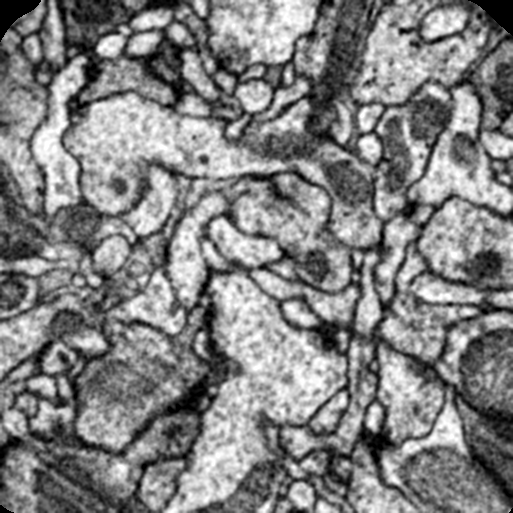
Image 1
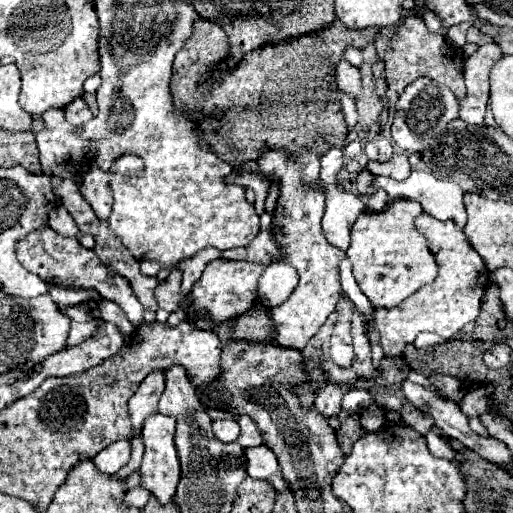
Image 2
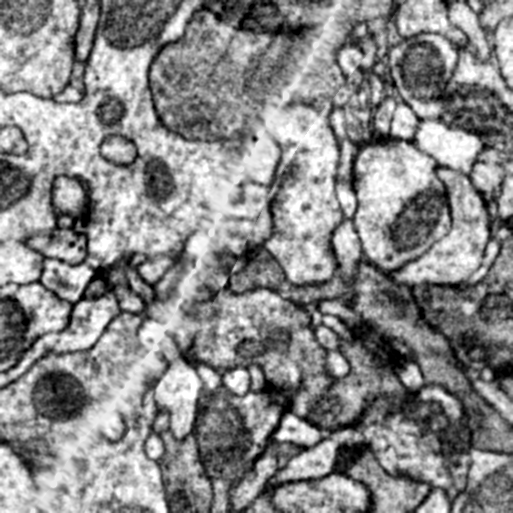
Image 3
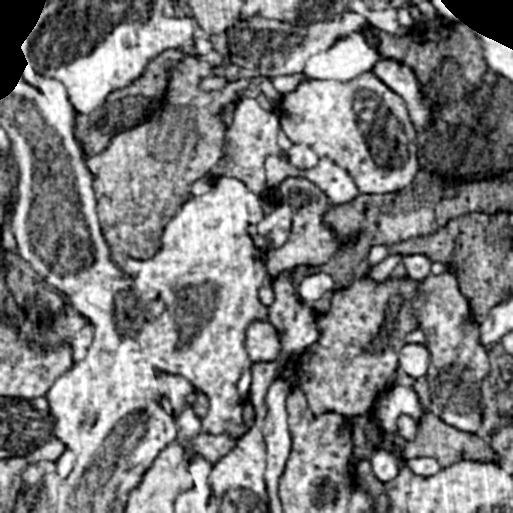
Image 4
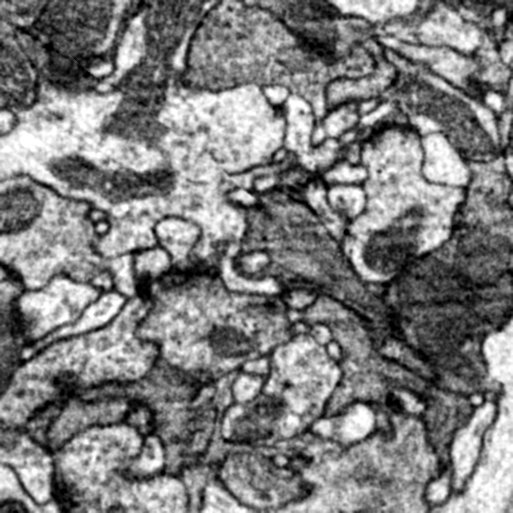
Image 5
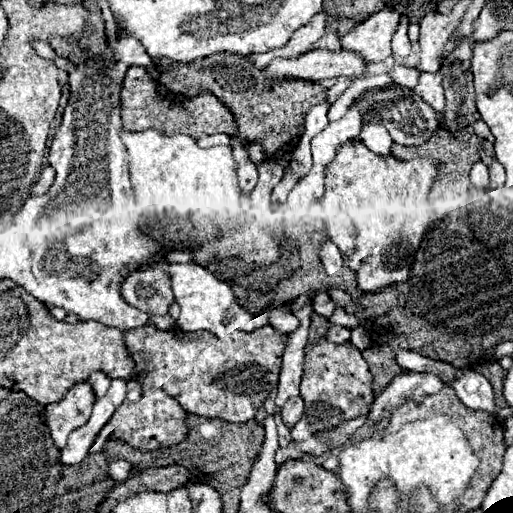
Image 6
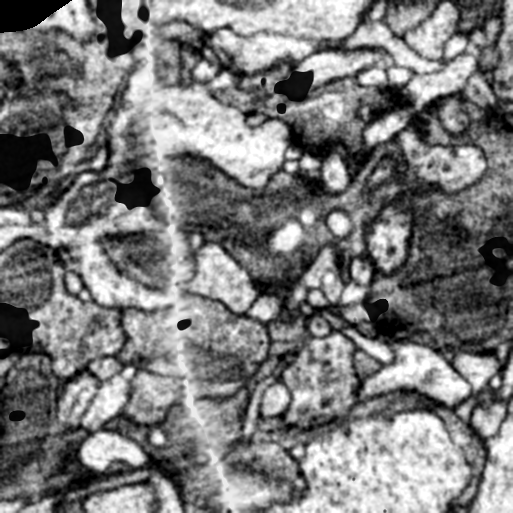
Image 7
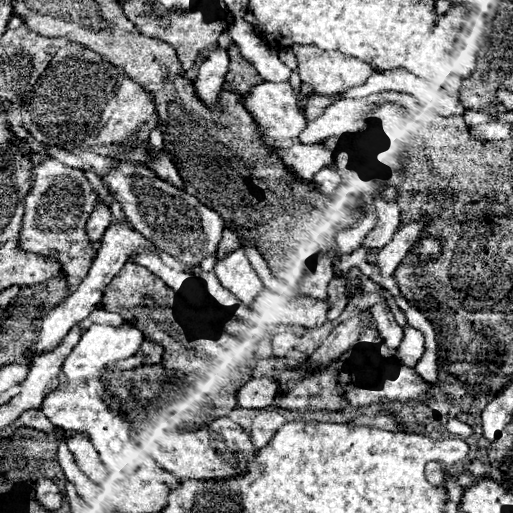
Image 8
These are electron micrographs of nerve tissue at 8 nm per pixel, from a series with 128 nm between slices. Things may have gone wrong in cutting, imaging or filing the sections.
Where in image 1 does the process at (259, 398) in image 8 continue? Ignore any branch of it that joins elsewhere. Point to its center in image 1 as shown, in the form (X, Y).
(368, 146)

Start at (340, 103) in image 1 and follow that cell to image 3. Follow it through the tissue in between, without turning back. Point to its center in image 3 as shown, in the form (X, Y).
(259, 383)

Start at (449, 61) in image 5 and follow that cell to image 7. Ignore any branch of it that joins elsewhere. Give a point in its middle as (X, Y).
(326, 65)

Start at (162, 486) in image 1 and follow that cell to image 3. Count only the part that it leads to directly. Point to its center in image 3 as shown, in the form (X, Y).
(217, 83)

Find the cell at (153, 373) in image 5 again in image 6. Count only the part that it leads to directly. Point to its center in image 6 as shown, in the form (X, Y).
(224, 461)

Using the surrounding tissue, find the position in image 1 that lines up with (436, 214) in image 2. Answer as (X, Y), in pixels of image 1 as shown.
(74, 199)

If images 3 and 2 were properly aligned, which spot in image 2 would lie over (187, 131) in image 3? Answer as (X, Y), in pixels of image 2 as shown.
(198, 150)

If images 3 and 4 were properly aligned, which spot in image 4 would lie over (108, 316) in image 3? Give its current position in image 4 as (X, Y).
(283, 407)

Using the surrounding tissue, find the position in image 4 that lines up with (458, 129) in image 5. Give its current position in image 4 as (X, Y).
(318, 38)

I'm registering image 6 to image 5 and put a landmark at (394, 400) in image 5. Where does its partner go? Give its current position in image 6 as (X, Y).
(436, 382)

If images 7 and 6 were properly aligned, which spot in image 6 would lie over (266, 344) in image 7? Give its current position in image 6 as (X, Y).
(274, 353)

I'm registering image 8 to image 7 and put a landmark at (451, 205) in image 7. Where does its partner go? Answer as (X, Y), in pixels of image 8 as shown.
(491, 257)

